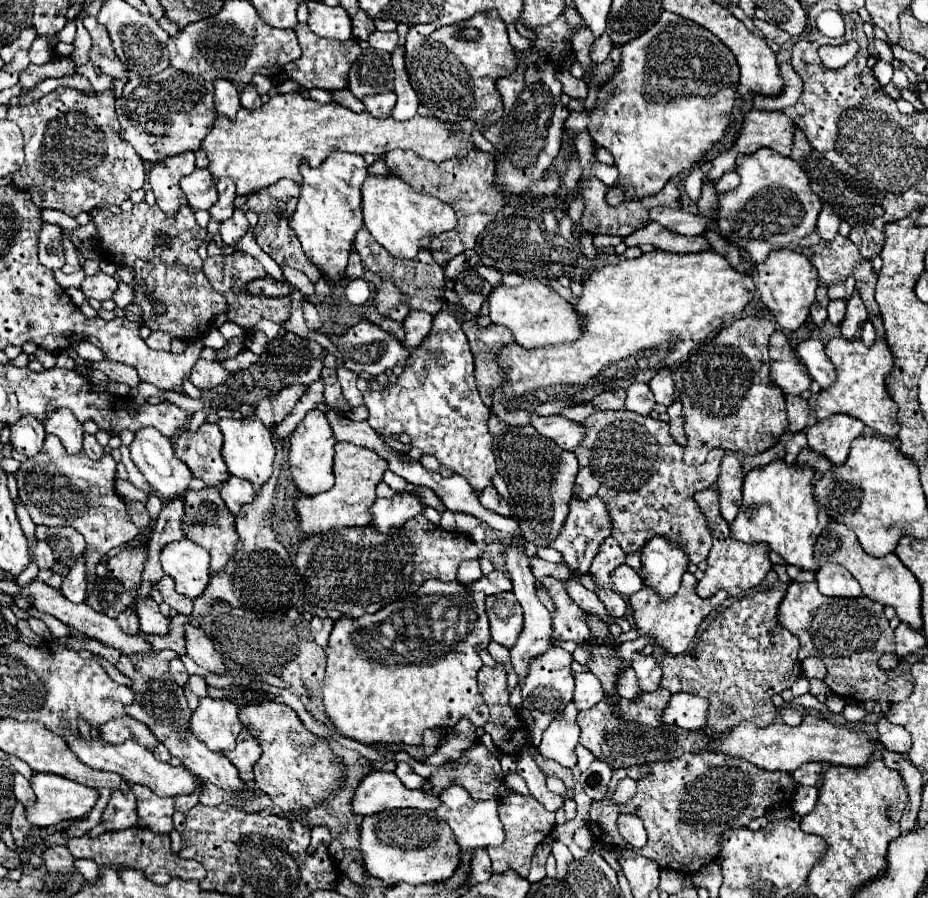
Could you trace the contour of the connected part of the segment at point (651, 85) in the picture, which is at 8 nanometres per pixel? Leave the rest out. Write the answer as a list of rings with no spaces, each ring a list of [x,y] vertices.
[[[663,11],[659,21],[641,37],[621,45],[621,67],[609,83],[599,87],[597,105],[591,111],[571,111],[563,135],[565,135],[565,159],[571,159],[575,153],[575,139],[581,131],[589,131],[593,145],[607,149],[619,169],[619,187],[609,187],[605,199],[609,205],[621,205],[633,199],[643,199],[657,195],[663,185],[693,167],[713,143],[721,141],[725,127],[729,125],[729,113],[735,105],[739,85],[739,65],[731,49],[721,43],[709,29]]]

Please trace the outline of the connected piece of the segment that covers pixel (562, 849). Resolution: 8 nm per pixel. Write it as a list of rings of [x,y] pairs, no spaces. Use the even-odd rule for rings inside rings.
[[[555,841],[553,843],[553,855],[557,859],[557,877],[563,879],[565,877],[565,871],[567,871],[567,863],[573,859],[571,851],[567,845],[563,845],[561,841]]]

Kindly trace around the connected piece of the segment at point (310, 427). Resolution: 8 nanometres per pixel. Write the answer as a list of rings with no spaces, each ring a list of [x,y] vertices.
[[[319,409],[309,411],[307,417],[299,423],[297,431],[291,435],[289,443],[291,443],[291,447],[289,447],[291,477],[297,485],[297,491],[301,491],[303,495],[313,495],[313,493],[323,493],[329,487],[333,487],[331,463],[333,463],[333,447],[335,447],[337,439],[329,427],[325,413]]]

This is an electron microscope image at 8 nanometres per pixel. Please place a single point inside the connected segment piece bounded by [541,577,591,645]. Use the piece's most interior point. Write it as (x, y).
(570, 623)

